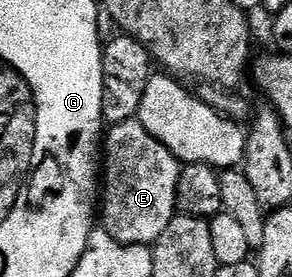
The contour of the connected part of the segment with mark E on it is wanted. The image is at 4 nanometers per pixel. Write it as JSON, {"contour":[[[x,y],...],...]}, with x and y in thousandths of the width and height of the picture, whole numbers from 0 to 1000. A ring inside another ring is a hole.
{"contour":[[[473,433],[421,440],[401,455],[380,458],[366,473],[363,495],[349,513],[349,823],[363,838],[377,838],[377,852],[390,852],[390,866],[404,866],[435,888],[500,888],[517,892],[555,852],[555,838],[568,838],[568,823],[582,823],[582,794],[603,783],[610,762],[603,755],[603,711],[610,708],[610,657],[616,650],[616,617],[623,588],[616,574],[599,570],[565,527],[538,505],[514,477],[500,477],[500,462]]]}

